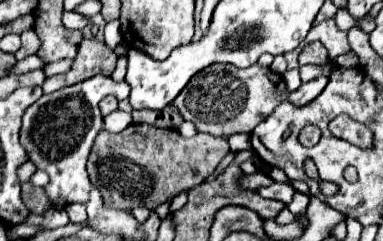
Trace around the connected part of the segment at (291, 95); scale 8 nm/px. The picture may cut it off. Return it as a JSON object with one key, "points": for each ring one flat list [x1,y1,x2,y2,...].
{"points":[[214,64,200,70,200,74,196,74,196,78,192,78,188,86,184,86,184,90,176,96,172,104,180,110,184,120,196,124,198,132,230,136,236,132,252,132,256,128,256,122,262,122,268,114,272,114,272,110,280,102,288,101,297,107,306,106,308,102,320,96,320,90,324,90,326,84,328,78,318,76,316,80,302,83,297,90,290,92,286,88,284,78,272,72,270,68,262,68,258,64,250,68]]}

